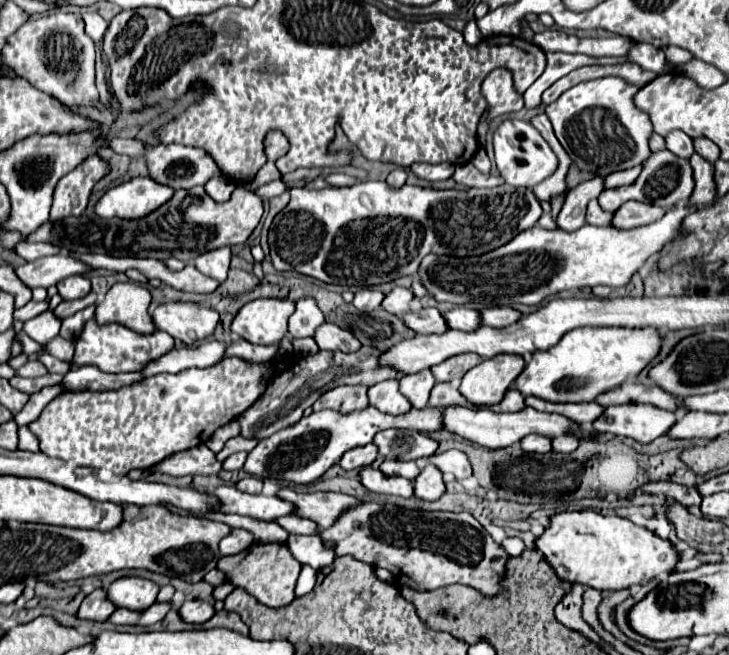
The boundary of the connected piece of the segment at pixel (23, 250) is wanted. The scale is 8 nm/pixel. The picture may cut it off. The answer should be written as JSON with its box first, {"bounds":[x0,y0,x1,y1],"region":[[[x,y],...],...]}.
{"bounds":[13,242,55,262],"region":[[[19,242],[17,244],[17,250],[13,250],[17,256],[21,256],[23,260],[27,262],[33,262],[37,258],[43,258],[43,256],[51,256],[55,254],[55,250],[45,250],[43,244],[25,244],[25,242]]]}

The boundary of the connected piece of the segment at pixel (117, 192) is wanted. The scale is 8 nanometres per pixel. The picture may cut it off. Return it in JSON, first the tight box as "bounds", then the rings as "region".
{"bounds":[95,176,174,218],"region":[[[149,176],[131,178],[107,190],[95,204],[95,214],[101,218],[143,218],[174,194],[169,186],[153,182]]]}

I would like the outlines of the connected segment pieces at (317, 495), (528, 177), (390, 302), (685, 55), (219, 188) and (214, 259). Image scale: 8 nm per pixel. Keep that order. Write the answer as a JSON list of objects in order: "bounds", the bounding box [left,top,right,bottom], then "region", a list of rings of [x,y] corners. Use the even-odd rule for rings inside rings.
[{"bounds":[277,488,359,528],"region":[[[281,488],[277,492],[277,496],[281,500],[287,500],[287,502],[293,502],[297,506],[297,514],[293,516],[299,516],[299,518],[307,518],[307,520],[313,520],[319,528],[329,528],[339,516],[341,512],[345,512],[349,506],[355,506],[359,500],[353,498],[353,496],[347,496],[347,494],[341,494],[341,492],[311,492],[311,494],[297,494],[295,490],[291,488]]]},{"bounds":[495,118,557,188],"region":[[[511,118],[505,120],[497,132],[495,132],[495,164],[503,180],[511,186],[523,186],[523,188],[533,188],[545,178],[549,178],[557,170],[557,156],[553,154],[551,146],[541,138],[541,134],[535,130],[531,122]]]},{"bounds":[383,288,415,316],"region":[[[393,288],[383,300],[383,308],[387,312],[391,312],[391,314],[401,316],[401,314],[409,312],[409,308],[411,308],[409,304],[413,300],[415,300],[415,296],[413,296],[413,292],[409,288]]]},{"bounds":[663,44,693,64],"region":[[[669,44],[669,46],[663,46],[663,52],[667,54],[667,60],[669,62],[673,62],[673,64],[685,64],[685,62],[689,62],[691,58],[693,58],[693,54],[689,52],[689,50],[685,50],[685,48],[679,48],[679,46],[673,46],[673,44]]]},{"bounds":[205,176,235,202],"region":[[[217,176],[217,178],[211,178],[207,184],[205,184],[205,192],[213,198],[213,202],[225,202],[229,200],[231,192],[235,190],[235,184],[225,180],[223,176]]]},{"bounds":[193,248,231,282],"region":[[[217,248],[217,250],[209,250],[197,258],[193,258],[193,266],[205,274],[211,276],[219,282],[223,282],[227,278],[227,270],[229,270],[229,262],[231,262],[231,248]]]}]

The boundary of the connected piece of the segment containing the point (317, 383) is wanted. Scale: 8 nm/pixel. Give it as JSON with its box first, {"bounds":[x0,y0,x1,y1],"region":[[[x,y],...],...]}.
{"bounds":[237,346,405,438],"region":[[[363,346],[361,350],[351,352],[351,354],[317,352],[313,356],[301,358],[301,362],[297,362],[297,366],[293,364],[289,370],[277,374],[269,382],[265,394],[249,410],[245,410],[237,418],[241,424],[241,434],[245,438],[267,438],[267,436],[275,434],[277,430],[295,424],[303,416],[303,410],[307,406],[311,406],[321,394],[325,394],[331,388],[345,386],[345,384],[349,384],[349,386],[357,386],[357,384],[373,386],[381,380],[399,380],[401,376],[405,376],[399,370],[389,370],[389,366],[381,366],[379,364],[381,354],[383,352],[377,348]]]}

